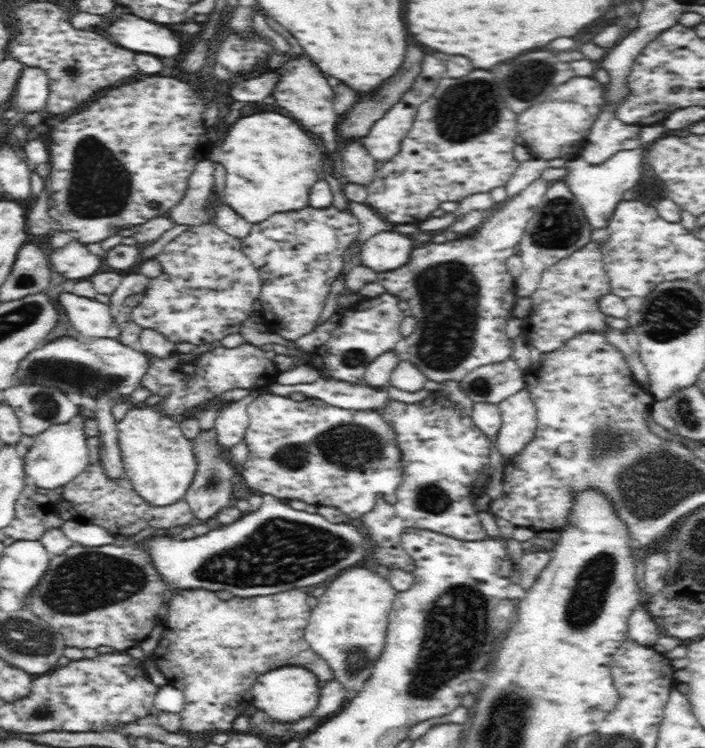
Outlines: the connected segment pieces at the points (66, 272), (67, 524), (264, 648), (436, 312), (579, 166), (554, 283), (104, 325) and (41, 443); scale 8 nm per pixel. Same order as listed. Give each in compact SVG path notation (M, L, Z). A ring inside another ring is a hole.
M78 244L52 252L49 256L49 266L54 268L54 273L64 276L66 280L88 279L101 267L98 258Z
M67 520L64 521L61 529L75 546L96 547L117 543L115 535L95 524L84 524L79 521Z
M189 588L176 591L169 601L168 617L164 620L164 632L153 650L153 660L167 684L178 688L185 696L185 710L181 715L182 730L210 732L233 730L230 722L202 722L202 704L230 704L250 700L250 686L254 680L284 664L306 666L321 683L333 679L324 661L304 642L304 628L310 616L307 595L299 589L277 592L273 596L251 598L233 597L220 600L212 591Z
M544 180L532 182L525 190L507 198L498 206L483 211L484 223L474 232L478 238L464 238L460 242L442 242L414 248L412 260L400 270L381 272L378 284L386 293L399 301L410 304L410 316L416 320L414 332L395 344L402 360L410 361L419 368L429 380L461 381L474 368L502 362L514 353L512 342L506 338L504 326L512 316L511 308L517 294L514 291L515 278L508 272L507 261L517 255L517 244L522 240L528 221L533 218L535 208L541 204L550 183Z
M662 122L650 124L650 126L640 126L640 146L634 150L618 152L598 166L588 164L582 157L570 158L564 163L564 168L568 170L564 180L569 185L576 202L580 205L592 231L608 226L618 202L623 200L622 194L632 189L641 180L645 150L656 140L664 138L666 132L670 132L670 130L666 130Z
M590 241L582 248L577 248L570 256L556 262L542 272L538 288L531 294L532 309L527 314L523 325L524 342L538 348L538 352L550 353L558 351L570 339L584 333L606 334L610 330L606 315L600 310L600 299L611 294L609 278L604 272L604 246Z
M70 289L60 292L56 296L58 306L68 316L74 330L78 330L85 337L98 339L116 339L119 335L118 319L112 316L110 306L72 294Z
M77 413L70 420L51 424L32 436L34 442L21 456L25 476L30 482L49 490L62 487L89 465L88 437L84 430L86 416Z

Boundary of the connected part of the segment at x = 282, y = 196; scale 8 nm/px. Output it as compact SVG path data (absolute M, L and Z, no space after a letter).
M256 112L238 118L226 132L226 138L214 146L210 158L222 162L226 170L222 200L252 224L278 212L304 208L308 204L308 190L322 180L322 154L318 146L294 120L278 112Z

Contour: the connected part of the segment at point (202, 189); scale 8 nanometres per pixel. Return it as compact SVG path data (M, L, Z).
M198 160L198 164L194 164L194 172L188 175L188 186L186 186L186 192L169 211L168 215L178 225L197 225L210 222L212 218L206 212L206 204L210 200L210 194L212 194L212 186L214 186L214 164L210 160Z

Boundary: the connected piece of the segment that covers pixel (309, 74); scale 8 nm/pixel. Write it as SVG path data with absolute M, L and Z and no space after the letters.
M304 55L304 58L296 58L298 64L288 64L286 70L280 70L280 84L274 92L278 104L282 108L288 110L290 118L294 118L304 130L312 132L316 138L324 140L324 146L328 150L336 150L338 142L336 140L336 132L334 132L334 122L338 119L339 116L336 116L334 111L334 92L332 91L332 85L330 83L326 84L324 80L324 75L321 72L318 72L308 60L307 56Z

